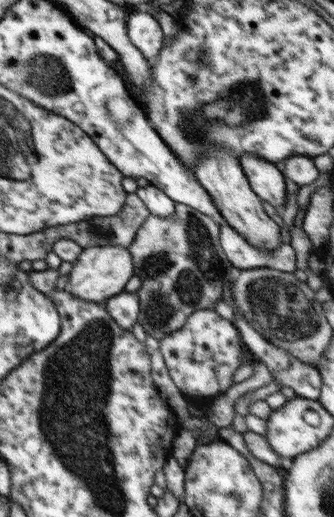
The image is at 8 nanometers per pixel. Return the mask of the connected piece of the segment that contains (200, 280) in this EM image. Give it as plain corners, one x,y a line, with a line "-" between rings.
181,203
175,205
175,212
170,217
150,214
127,249
132,256
134,274
142,282
140,290
137,291
140,299
139,321
143,325
144,333
159,341
164,339
165,335
180,329
194,311
215,310
216,303
222,300
224,287
231,283
234,274
232,263
220,245
216,222
193,207

